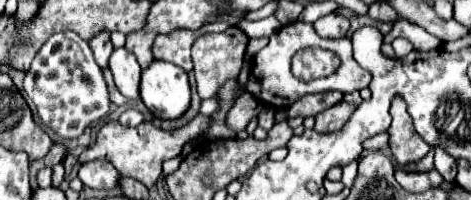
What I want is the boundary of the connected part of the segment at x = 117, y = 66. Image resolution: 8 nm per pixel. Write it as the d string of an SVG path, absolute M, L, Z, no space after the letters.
M115 48L109 58L109 70L113 72L113 80L119 92L129 100L137 100L139 82L141 82L141 66L133 58L133 54L125 48Z

